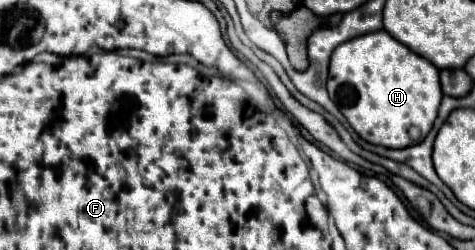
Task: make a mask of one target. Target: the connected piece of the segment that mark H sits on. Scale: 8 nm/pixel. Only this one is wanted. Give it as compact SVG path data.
M384 30L352 38L332 52L328 94L338 104L340 112L346 116L346 120L358 132L360 138L386 148L408 148L420 144L420 140L424 140L430 132L442 100L438 68L422 56L410 52L404 44L388 36Z

